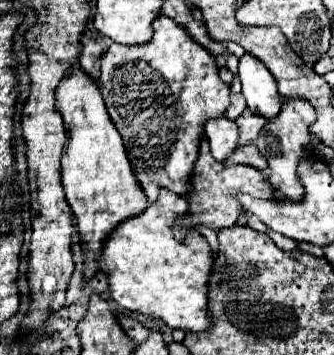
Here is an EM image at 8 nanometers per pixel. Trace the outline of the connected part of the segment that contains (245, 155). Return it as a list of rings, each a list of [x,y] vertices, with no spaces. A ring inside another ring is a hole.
[[[254,143],[238,147],[238,149],[236,149],[236,153],[232,155],[232,159],[230,159],[230,161],[226,161],[226,165],[230,165],[230,163],[250,165],[250,167],[260,169],[260,171],[262,171],[262,169],[266,169],[266,165],[268,165],[268,161],[264,161],[264,155],[258,151],[258,147],[256,147]]]

